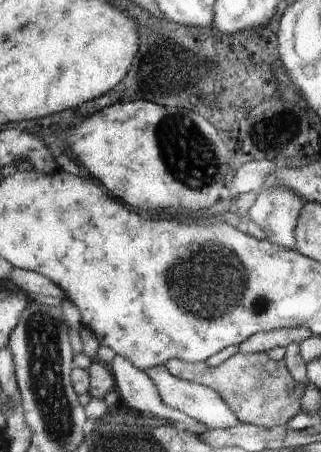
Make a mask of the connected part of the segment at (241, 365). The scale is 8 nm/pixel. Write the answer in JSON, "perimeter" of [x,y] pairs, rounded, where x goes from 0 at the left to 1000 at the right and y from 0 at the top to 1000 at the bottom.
{"perimeter":[[[738,779],[670,812],[645,810],[639,801],[586,803],[548,792],[511,808],[542,834],[667,863],[748,936],[822,949],[888,945],[919,916],[947,912],[935,885],[950,850],[922,847],[882,799],[847,799],[829,781]]]}

